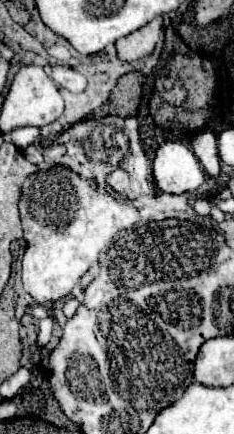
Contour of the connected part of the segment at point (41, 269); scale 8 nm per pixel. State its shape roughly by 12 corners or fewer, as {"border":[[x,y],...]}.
{"border":[[60,168],[22,184],[22,284],[70,296],[138,210]]}

